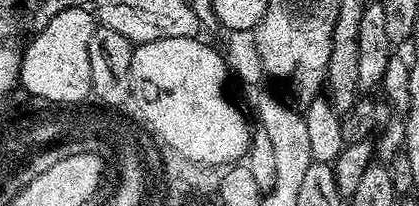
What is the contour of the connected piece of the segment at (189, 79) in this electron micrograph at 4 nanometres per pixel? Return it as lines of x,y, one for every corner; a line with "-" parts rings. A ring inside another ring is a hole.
193,37
183,38
162,38
161,41
149,42
148,44
135,44
135,53
133,54
133,66
131,67
131,82
133,91
138,95
138,102
141,106
141,114
147,115
147,121
155,124
155,129
159,135
159,140
164,144
179,148
179,153
187,156
195,156
195,160
201,163
221,163
224,166
230,166
236,162
242,161
246,157
251,146
252,125
247,125
247,120
223,97
223,91
227,88
227,78
229,79
228,62
224,53
218,52
215,48
210,48
207,44
202,44
202,39

